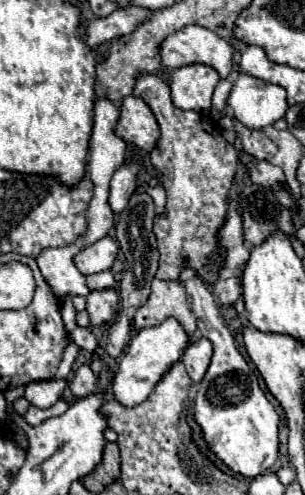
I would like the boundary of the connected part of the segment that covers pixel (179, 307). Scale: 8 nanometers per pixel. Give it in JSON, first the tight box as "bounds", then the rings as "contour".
{"bounds":[133,279,197,337],"contour":[[[153,279],[151,295],[147,303],[135,311],[133,325],[137,331],[141,331],[143,327],[155,327],[163,323],[167,317],[177,319],[179,325],[187,331],[187,335],[195,337],[197,323],[195,315],[191,315],[191,309],[187,305],[187,295],[183,291],[183,285],[177,281]]]}

